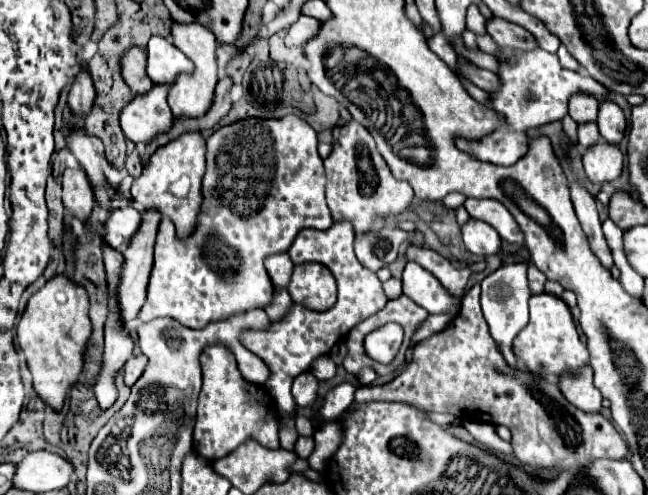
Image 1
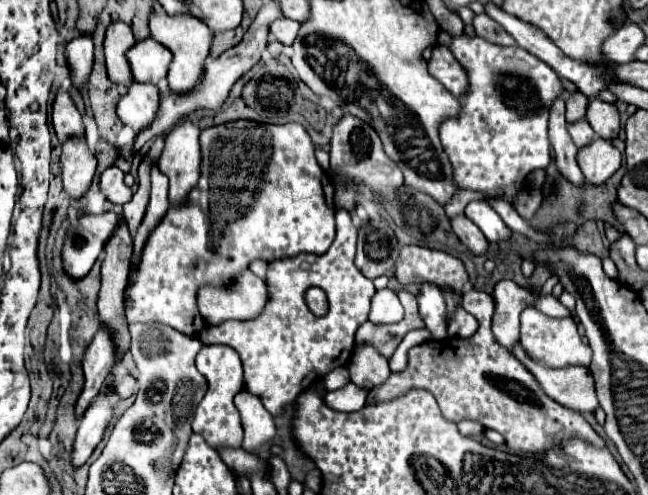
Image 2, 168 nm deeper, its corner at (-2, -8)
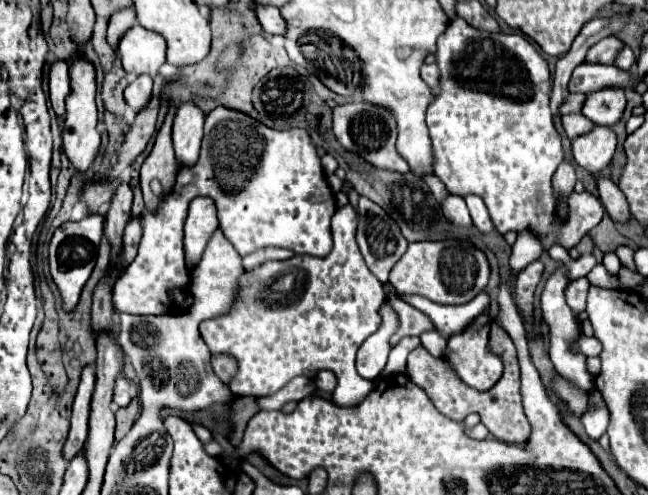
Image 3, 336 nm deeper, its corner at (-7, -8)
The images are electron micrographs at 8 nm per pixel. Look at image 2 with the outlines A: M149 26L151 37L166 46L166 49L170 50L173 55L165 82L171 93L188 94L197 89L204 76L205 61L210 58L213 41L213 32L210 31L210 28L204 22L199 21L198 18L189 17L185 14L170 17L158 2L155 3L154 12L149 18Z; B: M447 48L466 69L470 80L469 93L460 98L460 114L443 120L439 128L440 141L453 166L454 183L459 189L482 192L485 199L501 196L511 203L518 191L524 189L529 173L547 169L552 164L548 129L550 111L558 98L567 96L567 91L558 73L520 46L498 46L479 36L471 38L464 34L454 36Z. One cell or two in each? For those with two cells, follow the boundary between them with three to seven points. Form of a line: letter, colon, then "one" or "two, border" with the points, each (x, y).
A: one
B: one

